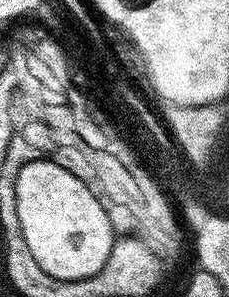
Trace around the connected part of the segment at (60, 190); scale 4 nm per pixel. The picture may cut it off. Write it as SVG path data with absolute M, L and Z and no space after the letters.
M51 158L31 160L17 172L17 218L21 222L21 234L25 234L25 246L37 258L37 266L58 280L96 276L105 266L117 239L98 195L91 193L81 180Z

